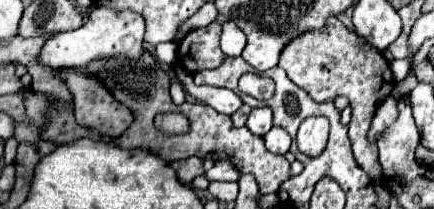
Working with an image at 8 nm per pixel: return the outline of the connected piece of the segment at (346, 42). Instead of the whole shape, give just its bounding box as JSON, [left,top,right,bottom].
[278,17,394,179]

